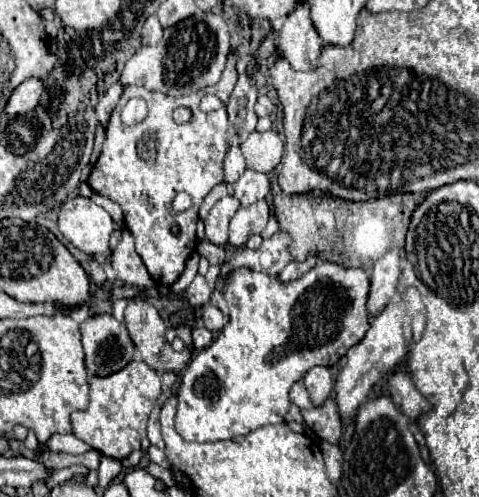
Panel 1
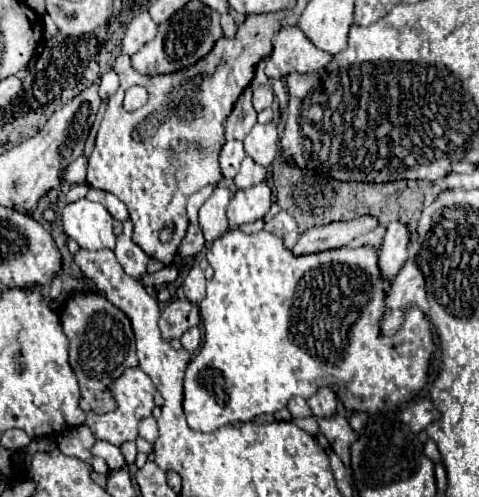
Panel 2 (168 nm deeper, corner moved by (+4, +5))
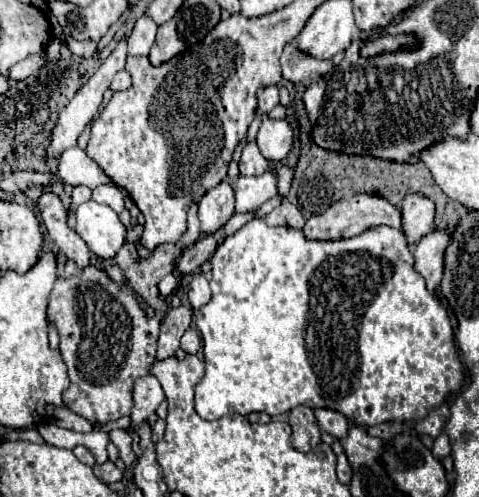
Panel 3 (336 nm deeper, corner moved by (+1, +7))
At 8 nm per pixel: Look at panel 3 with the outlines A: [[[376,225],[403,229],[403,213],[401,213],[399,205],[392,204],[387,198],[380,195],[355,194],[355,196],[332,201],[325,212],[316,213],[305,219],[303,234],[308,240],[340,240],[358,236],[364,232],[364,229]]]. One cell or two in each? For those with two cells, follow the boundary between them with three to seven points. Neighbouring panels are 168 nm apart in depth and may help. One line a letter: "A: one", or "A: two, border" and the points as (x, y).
A: one

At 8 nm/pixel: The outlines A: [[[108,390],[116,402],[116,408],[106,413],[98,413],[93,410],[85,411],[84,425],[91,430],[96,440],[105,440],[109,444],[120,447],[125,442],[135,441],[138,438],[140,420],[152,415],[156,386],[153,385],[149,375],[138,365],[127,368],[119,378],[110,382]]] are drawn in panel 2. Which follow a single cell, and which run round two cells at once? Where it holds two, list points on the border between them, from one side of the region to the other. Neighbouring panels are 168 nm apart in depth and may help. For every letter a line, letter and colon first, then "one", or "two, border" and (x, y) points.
A: one

